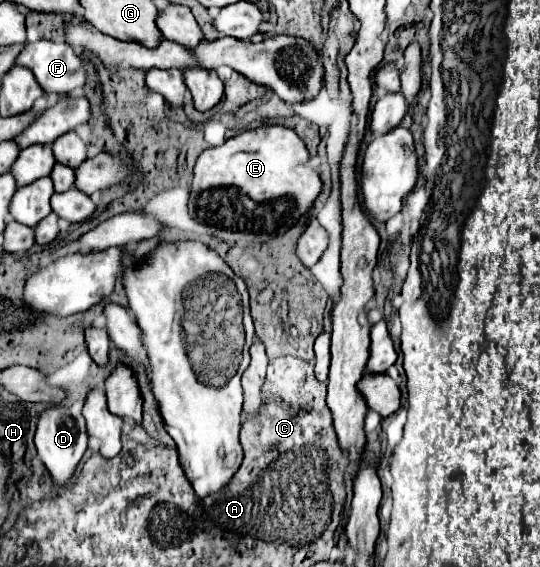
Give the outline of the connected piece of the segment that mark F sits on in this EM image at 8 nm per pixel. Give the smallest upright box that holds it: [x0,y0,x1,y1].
[16,42,86,96]

